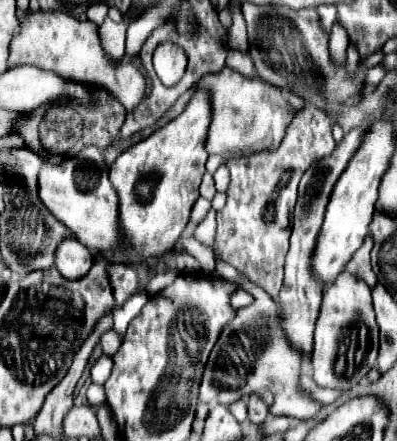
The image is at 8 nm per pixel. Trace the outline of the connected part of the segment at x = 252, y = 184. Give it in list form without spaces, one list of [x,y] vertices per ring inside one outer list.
[[[303,106],[295,112],[277,150],[255,152],[227,162],[231,170],[231,184],[227,188],[227,204],[221,212],[217,212],[217,256],[221,262],[237,268],[245,278],[265,288],[273,298],[277,298],[283,284],[283,264],[289,248],[297,184],[303,172],[315,160],[329,156],[333,148],[335,140],[331,138],[331,118],[323,110]]]

